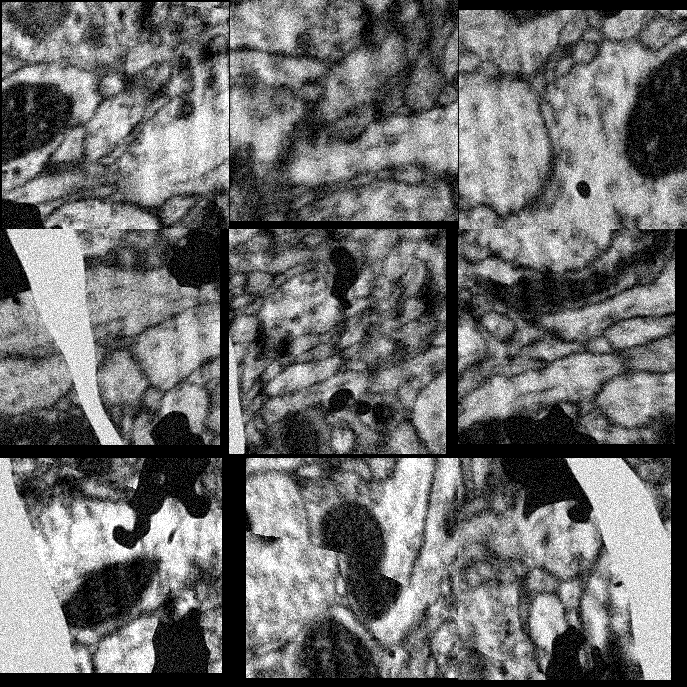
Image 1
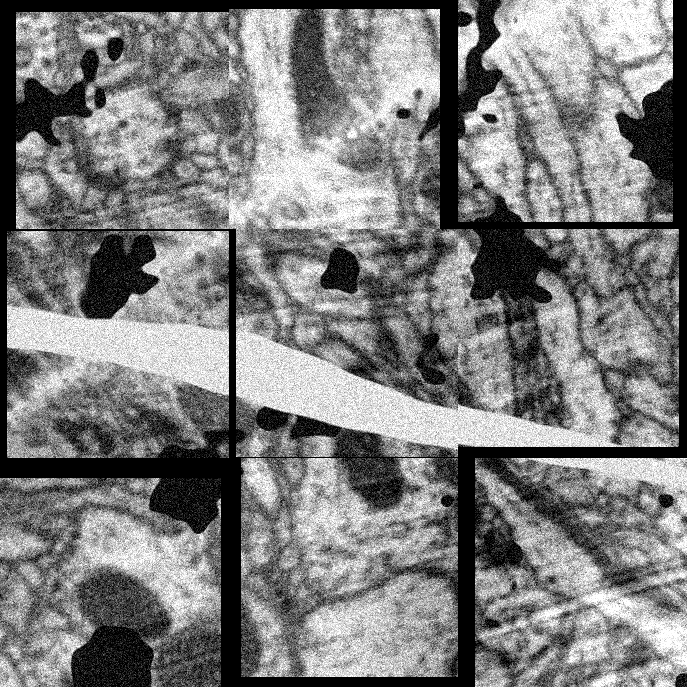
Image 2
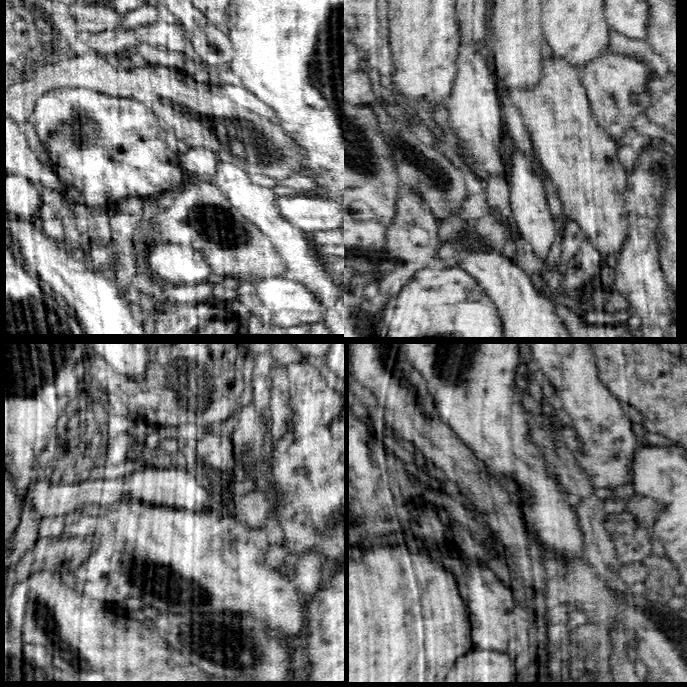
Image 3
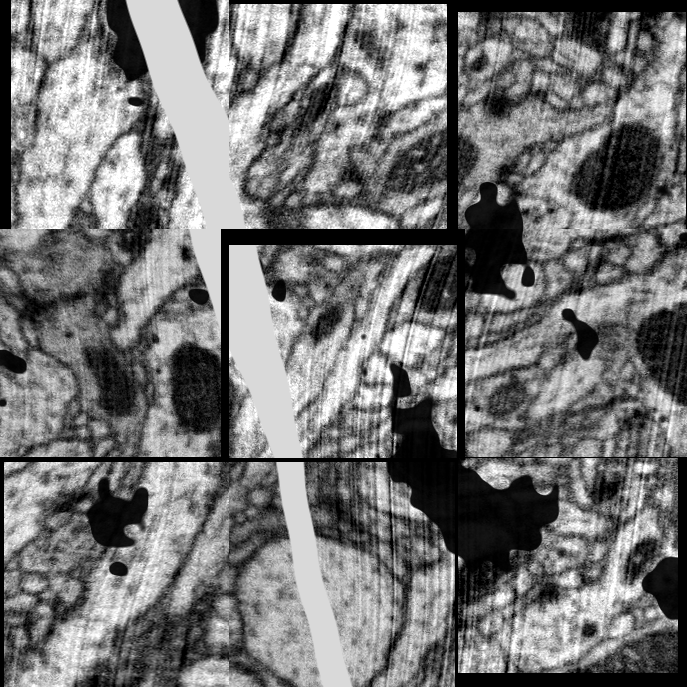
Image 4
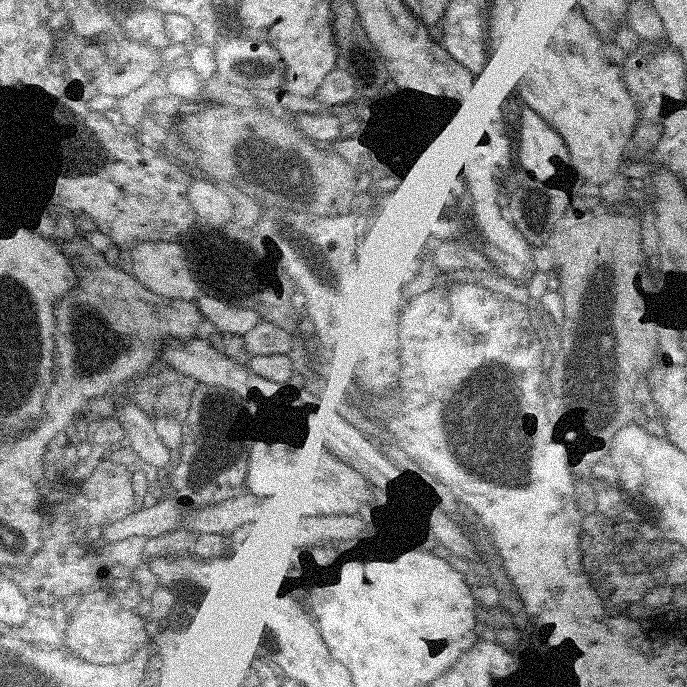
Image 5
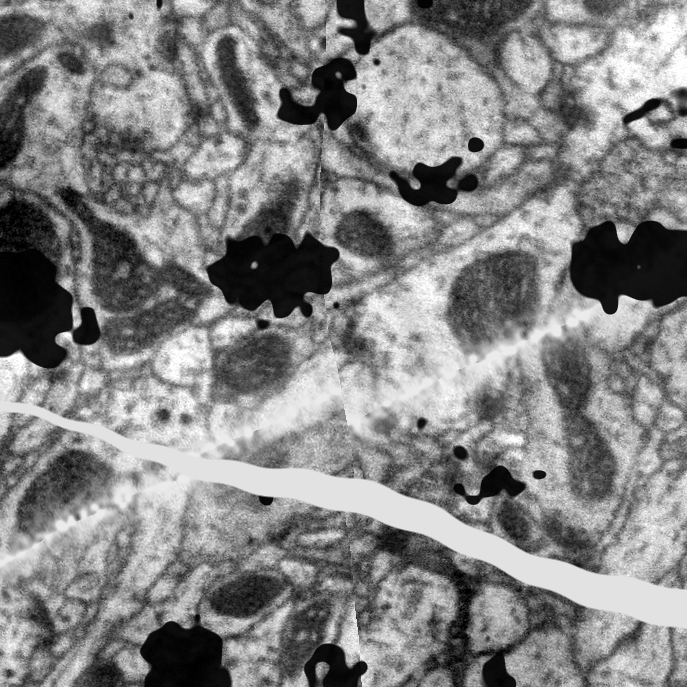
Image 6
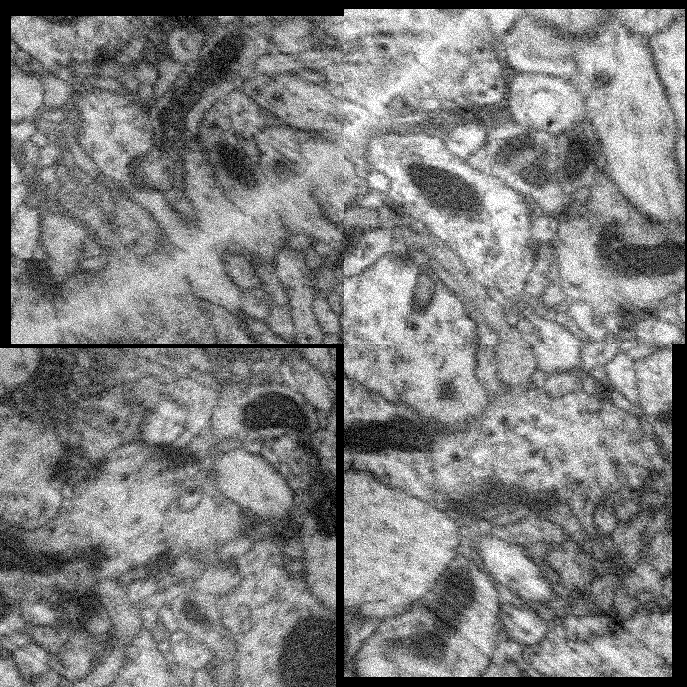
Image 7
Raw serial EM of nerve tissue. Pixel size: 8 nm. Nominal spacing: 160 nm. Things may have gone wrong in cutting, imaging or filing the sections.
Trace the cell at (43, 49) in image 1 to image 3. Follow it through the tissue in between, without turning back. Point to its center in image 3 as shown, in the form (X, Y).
(183, 382)

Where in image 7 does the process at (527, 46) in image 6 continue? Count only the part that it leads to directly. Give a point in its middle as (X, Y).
(523, 625)

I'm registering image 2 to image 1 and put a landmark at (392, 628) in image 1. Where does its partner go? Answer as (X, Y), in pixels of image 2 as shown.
(163, 586)

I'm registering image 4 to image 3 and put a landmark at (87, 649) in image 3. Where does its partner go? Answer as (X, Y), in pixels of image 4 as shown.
(580, 620)

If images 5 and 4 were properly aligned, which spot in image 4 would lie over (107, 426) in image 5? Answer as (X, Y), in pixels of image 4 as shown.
(582, 415)

